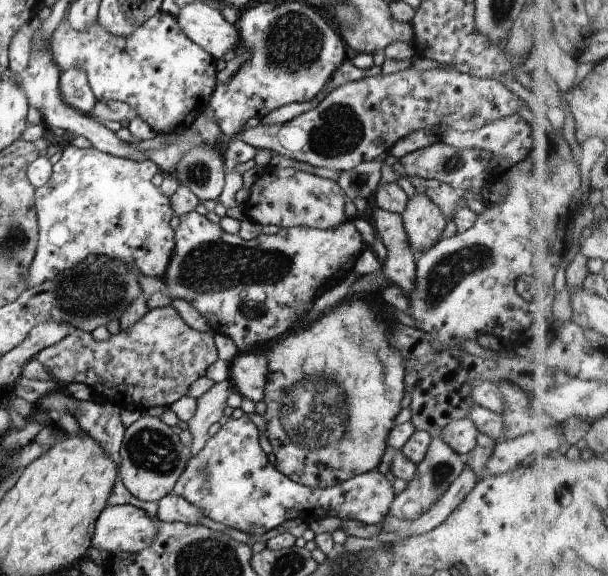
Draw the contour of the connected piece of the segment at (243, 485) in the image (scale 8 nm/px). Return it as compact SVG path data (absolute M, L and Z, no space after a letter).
M244 414L237 419L230 417L215 435L207 439L205 446L187 461L185 470L177 479L173 492L201 508L205 517L258 538L287 520L298 520L309 525L322 518L336 520L344 518L344 520L357 520L363 524L381 524L389 514L396 494L391 482L377 469L355 475L345 482L330 487L308 487L286 477L269 462L268 454L259 445L260 432L248 415Z

